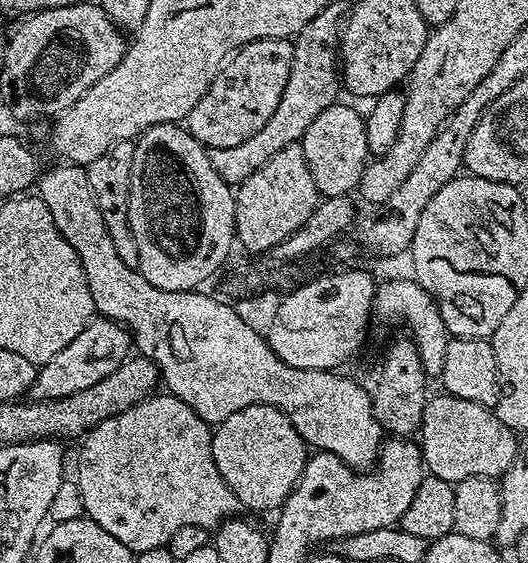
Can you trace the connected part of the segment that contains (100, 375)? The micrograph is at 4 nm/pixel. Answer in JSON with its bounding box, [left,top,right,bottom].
[28,318,132,401]

